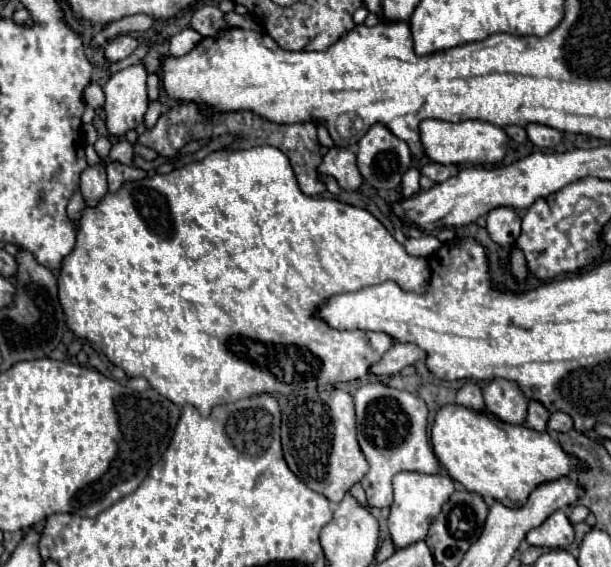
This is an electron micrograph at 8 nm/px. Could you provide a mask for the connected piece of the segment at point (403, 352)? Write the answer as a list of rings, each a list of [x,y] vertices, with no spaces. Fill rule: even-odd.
[[[393,343],[393,347],[383,355],[383,359],[371,367],[371,373],[377,375],[395,375],[403,367],[423,361],[423,351],[415,343]]]

